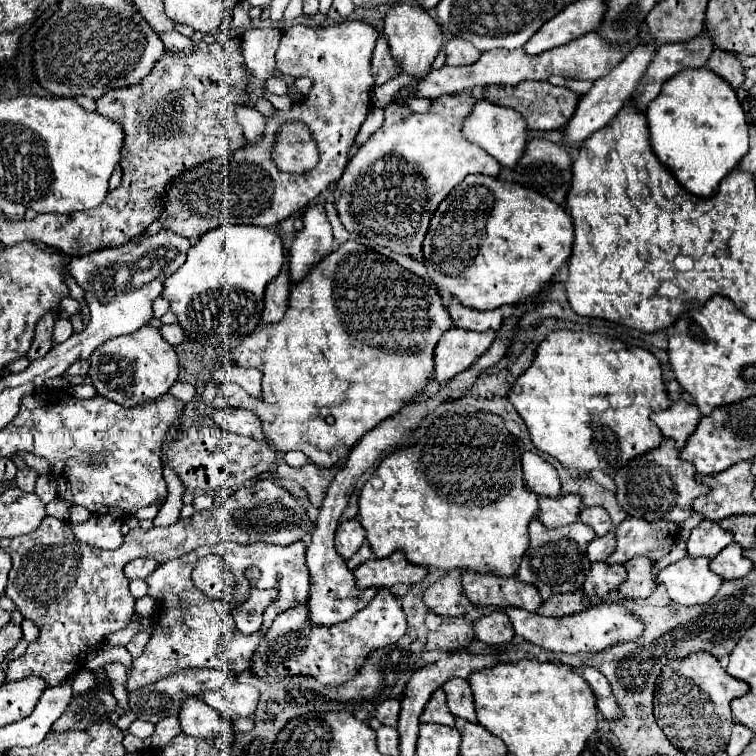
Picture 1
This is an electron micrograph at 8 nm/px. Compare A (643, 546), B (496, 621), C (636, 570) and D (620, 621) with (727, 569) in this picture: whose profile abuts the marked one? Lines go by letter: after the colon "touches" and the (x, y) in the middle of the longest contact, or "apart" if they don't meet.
A: apart
B: apart
C: apart
D: apart

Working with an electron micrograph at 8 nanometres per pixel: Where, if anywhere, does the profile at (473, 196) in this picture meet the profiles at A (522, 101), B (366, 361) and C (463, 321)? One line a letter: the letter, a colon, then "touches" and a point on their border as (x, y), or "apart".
A: apart
B: touches (436, 288)
C: touches (470, 307)

